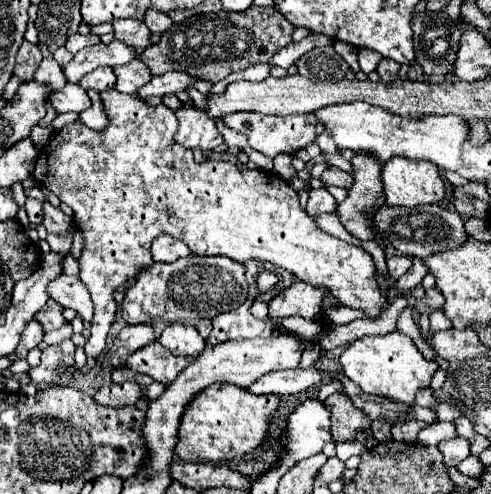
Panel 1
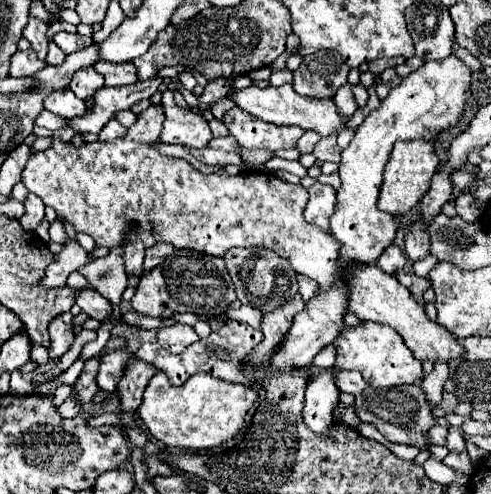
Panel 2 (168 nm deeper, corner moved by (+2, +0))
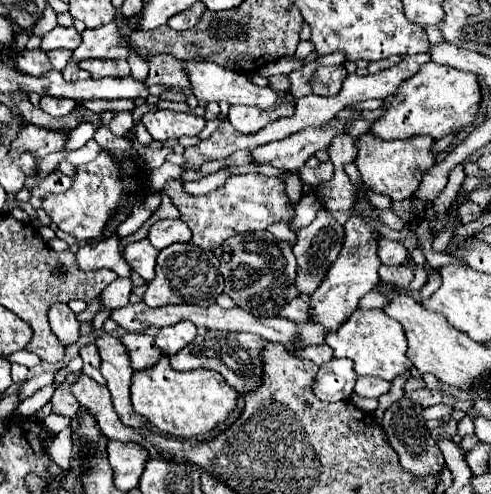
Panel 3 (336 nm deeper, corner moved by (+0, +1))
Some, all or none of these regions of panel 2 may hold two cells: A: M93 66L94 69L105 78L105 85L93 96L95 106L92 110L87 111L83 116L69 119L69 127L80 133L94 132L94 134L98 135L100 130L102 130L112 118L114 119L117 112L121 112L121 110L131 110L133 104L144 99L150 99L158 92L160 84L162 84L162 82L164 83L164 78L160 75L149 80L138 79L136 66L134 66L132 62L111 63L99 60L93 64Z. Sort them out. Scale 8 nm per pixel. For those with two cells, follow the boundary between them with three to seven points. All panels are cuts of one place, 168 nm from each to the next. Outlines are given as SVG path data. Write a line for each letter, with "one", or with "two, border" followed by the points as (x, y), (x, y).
A: two, border (138, 81), (119, 86), (105, 85)

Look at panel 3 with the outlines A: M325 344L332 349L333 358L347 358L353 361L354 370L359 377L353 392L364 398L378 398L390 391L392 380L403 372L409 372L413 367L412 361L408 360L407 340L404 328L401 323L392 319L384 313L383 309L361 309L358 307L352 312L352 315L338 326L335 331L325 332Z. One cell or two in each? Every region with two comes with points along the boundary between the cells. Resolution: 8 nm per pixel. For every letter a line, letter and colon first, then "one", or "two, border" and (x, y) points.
A: two, border (359, 376), (377, 376), (390, 382)

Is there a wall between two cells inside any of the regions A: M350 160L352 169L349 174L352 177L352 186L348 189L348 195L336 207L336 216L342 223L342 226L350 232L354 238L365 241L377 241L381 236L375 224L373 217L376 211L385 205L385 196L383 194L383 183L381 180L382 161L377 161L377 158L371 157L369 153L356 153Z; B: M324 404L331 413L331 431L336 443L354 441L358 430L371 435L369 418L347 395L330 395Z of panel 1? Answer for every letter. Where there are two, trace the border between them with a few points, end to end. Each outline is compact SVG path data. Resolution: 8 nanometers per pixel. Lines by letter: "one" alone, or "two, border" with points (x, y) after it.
A: one
B: one

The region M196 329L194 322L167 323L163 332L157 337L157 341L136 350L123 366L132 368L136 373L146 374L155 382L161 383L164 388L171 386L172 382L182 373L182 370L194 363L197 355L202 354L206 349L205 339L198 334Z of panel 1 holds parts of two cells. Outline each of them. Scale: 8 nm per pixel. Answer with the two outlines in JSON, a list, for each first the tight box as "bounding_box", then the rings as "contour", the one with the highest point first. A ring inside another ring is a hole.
[{"bounding_box":[157,323,206,357],"contour":[[[167,323],[157,342],[168,348],[177,357],[197,357],[206,349],[205,339],[198,334],[196,324]]]},{"bounding_box":[123,341,196,387],"contour":[[[154,341],[131,354],[123,366],[128,366],[136,373],[146,374],[161,383],[163,387],[171,386],[186,367],[196,361],[196,357],[177,357]]]}]

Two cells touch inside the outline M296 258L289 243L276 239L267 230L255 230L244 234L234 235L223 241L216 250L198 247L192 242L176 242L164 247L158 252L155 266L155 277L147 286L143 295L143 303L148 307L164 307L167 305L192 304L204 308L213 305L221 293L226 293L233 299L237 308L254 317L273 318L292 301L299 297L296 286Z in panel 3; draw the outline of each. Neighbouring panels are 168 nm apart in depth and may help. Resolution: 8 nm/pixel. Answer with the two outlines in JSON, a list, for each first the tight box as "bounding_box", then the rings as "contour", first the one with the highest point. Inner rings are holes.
[{"bounding_box":[213,230,299,317],"contour":[[[255,230],[229,237],[216,250],[213,250],[213,253],[218,258],[218,262],[220,262],[219,270],[225,284],[223,293],[233,299],[237,308],[244,309],[245,312],[254,315],[254,317],[276,317],[292,299],[299,297],[294,285],[297,262],[292,253],[291,245],[276,239],[267,230]]]},{"bounding_box":[143,242,224,308],"contour":[[[192,242],[172,243],[158,252],[155,277],[147,283],[143,303],[152,308],[178,304],[208,308],[224,292],[224,279],[219,268],[220,262],[213,250],[198,247]]]}]

